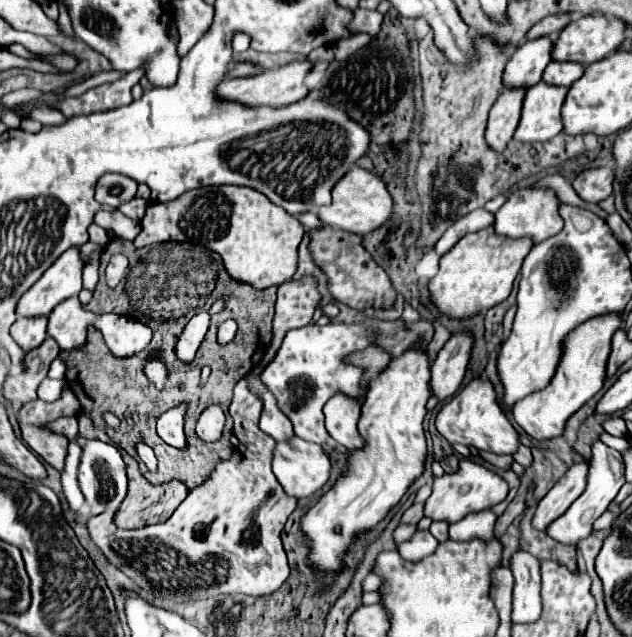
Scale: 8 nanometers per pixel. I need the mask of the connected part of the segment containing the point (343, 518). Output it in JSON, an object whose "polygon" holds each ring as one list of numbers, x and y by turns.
{"polygon":[[412,348,370,382,358,432,364,438,360,450,350,450,346,468,334,486,318,498,300,518,300,530,310,544,308,564,316,582,326,586,344,572,344,556,360,534,378,526,394,508,412,482,424,472,426,438,422,420,426,416,426,400,430,398,430,362,422,348]]}

